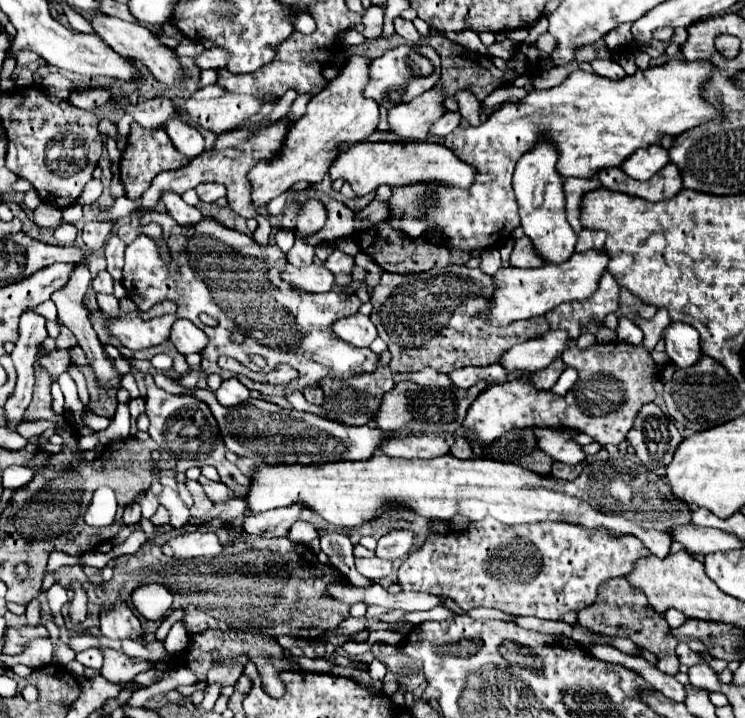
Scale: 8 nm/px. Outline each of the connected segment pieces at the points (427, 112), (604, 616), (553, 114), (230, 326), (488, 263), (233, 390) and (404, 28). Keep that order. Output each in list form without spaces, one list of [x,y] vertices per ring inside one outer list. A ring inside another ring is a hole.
[[[437,83],[433,89],[409,103],[399,103],[389,111],[389,131],[399,141],[423,141],[435,121],[445,115],[445,89]]]
[[[617,577],[611,581],[605,581],[599,585],[599,593],[595,603],[587,605],[585,609],[577,611],[577,623],[585,629],[599,631],[611,637],[625,637],[631,639],[641,649],[647,649],[657,657],[657,669],[669,675],[675,675],[679,671],[679,661],[675,655],[677,641],[669,633],[669,625],[663,615],[659,615],[647,601],[645,593],[637,587],[633,587],[627,577]]]
[[[671,59],[665,65],[657,65],[645,71],[637,71],[635,75],[627,75],[623,81],[609,81],[595,73],[575,71],[571,73],[561,85],[537,91],[533,89],[525,99],[515,103],[503,103],[491,117],[481,123],[479,127],[457,127],[453,133],[441,139],[457,157],[467,161],[477,169],[477,179],[471,189],[431,189],[431,221],[427,225],[419,225],[419,221],[403,221],[403,233],[409,239],[419,239],[431,225],[447,239],[449,247],[457,249],[485,249],[495,247],[505,237],[511,237],[511,231],[519,225],[517,201],[511,187],[513,167],[525,149],[535,143],[537,133],[547,133],[551,141],[559,149],[559,163],[557,171],[563,177],[593,177],[601,167],[619,167],[635,149],[657,145],[665,135],[679,135],[687,129],[703,125],[711,119],[723,117],[723,107],[715,107],[711,101],[703,97],[703,85],[707,85],[715,73],[715,65],[711,61],[685,61],[685,59]]]
[[[149,211],[141,217],[141,225],[149,223],[161,225],[171,259],[165,261],[161,257],[155,239],[147,235],[137,237],[125,249],[125,289],[133,295],[141,311],[149,311],[155,303],[167,299],[177,303],[177,311],[151,321],[143,321],[141,317],[111,319],[107,331],[127,349],[147,349],[165,342],[173,323],[185,317],[209,337],[209,343],[201,352],[201,368],[207,375],[217,373],[225,379],[227,371],[217,365],[221,355],[233,357],[247,367],[255,367],[251,365],[249,355],[257,353],[267,359],[267,367],[261,371],[273,371],[279,363],[287,363],[299,371],[299,379],[279,389],[305,391],[309,385],[321,387],[325,377],[347,381],[359,373],[373,373],[379,367],[377,353],[353,347],[329,331],[329,313],[357,313],[361,307],[357,293],[341,299],[345,283],[339,281],[329,293],[295,291],[281,279],[281,269],[285,269],[287,257],[277,245],[257,245],[251,235],[229,229],[213,217],[203,217],[199,225],[179,225],[167,211]],[[199,313],[215,317],[219,325],[209,327],[199,323]],[[233,333],[245,335],[245,341],[235,343],[231,339]]]
[[[486,249],[480,255],[481,261],[479,268],[488,275],[494,275],[501,266],[501,258],[497,249]]]
[[[231,377],[223,381],[223,385],[215,391],[215,395],[217,395],[217,401],[221,401],[221,405],[233,407],[249,399],[249,389],[237,377]]]
[[[401,17],[395,19],[395,31],[409,43],[409,45],[419,45],[421,43],[421,35],[415,29],[415,25],[411,21],[405,21]]]

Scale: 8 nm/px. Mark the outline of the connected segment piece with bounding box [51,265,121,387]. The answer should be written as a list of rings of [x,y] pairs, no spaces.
[[[77,265],[77,267],[71,271],[71,275],[69,275],[67,285],[61,287],[59,291],[55,291],[55,293],[51,295],[51,299],[53,299],[55,305],[57,305],[57,311],[59,311],[59,323],[66,326],[68,329],[71,329],[71,332],[75,335],[77,341],[79,341],[79,345],[85,349],[87,357],[91,359],[91,367],[95,369],[95,375],[97,375],[99,383],[105,385],[105,387],[109,387],[109,385],[119,387],[121,377],[113,371],[111,363],[105,359],[105,355],[103,355],[103,347],[101,347],[101,343],[99,343],[99,339],[97,339],[97,333],[93,331],[91,321],[89,321],[89,317],[87,317],[85,293],[87,293],[89,285],[91,285],[91,273],[89,273],[89,267],[87,267],[87,265]]]

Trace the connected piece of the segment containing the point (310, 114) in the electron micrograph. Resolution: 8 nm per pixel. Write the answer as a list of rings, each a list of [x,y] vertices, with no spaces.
[[[363,55],[349,57],[337,77],[329,79],[327,87],[309,101],[307,113],[293,125],[291,133],[287,133],[287,145],[283,145],[283,153],[279,153],[275,161],[259,163],[251,169],[247,177],[251,177],[251,199],[255,205],[265,207],[273,197],[281,195],[299,181],[319,183],[341,149],[351,147],[377,131],[381,117],[379,103],[363,95],[363,89],[369,83],[369,65],[371,61]]]

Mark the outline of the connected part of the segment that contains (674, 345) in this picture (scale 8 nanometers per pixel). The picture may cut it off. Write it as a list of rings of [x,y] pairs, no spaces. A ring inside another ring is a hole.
[[[671,321],[663,329],[663,339],[665,351],[673,365],[681,369],[695,365],[695,361],[701,355],[701,349],[699,349],[699,333],[691,325],[683,321]]]

